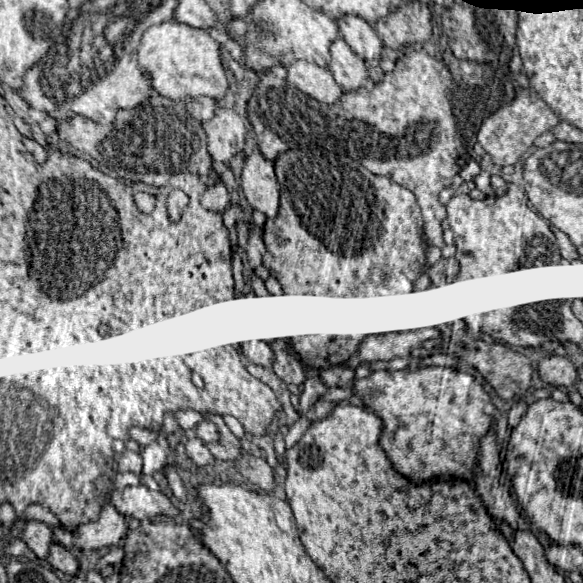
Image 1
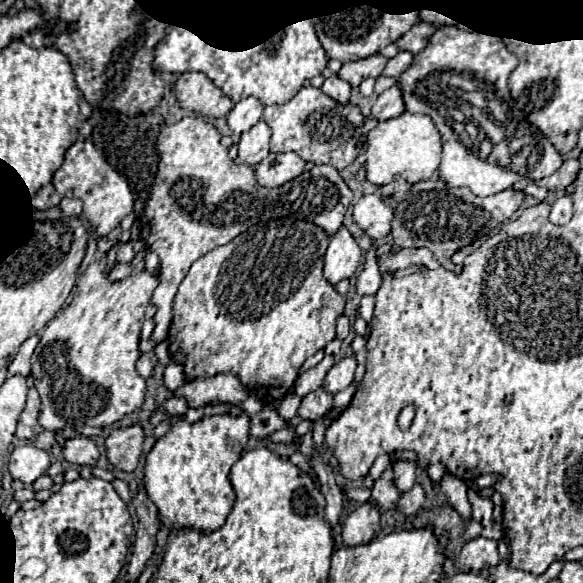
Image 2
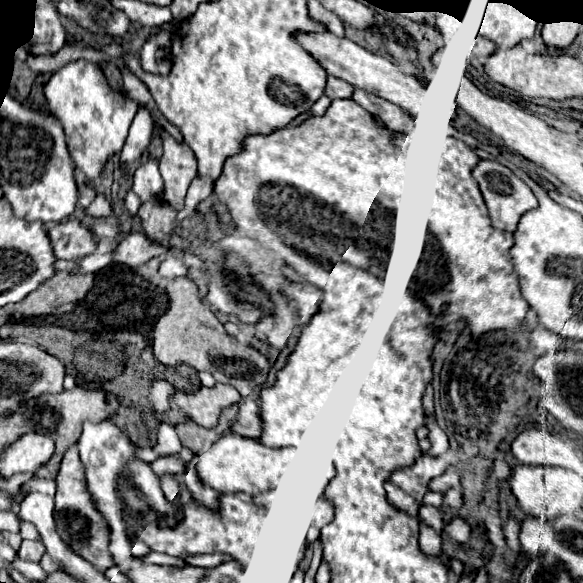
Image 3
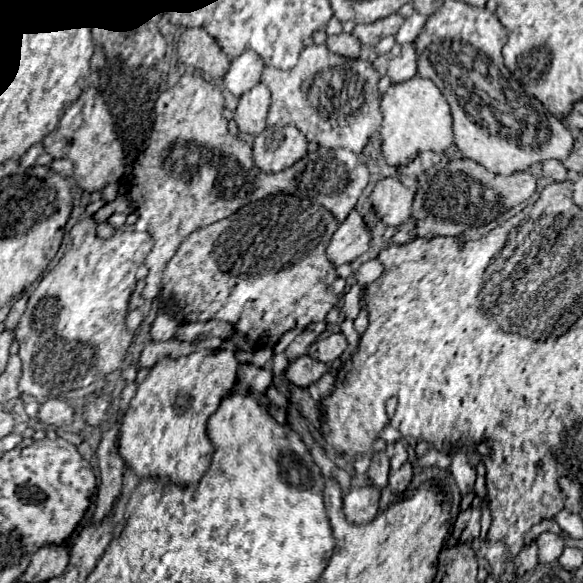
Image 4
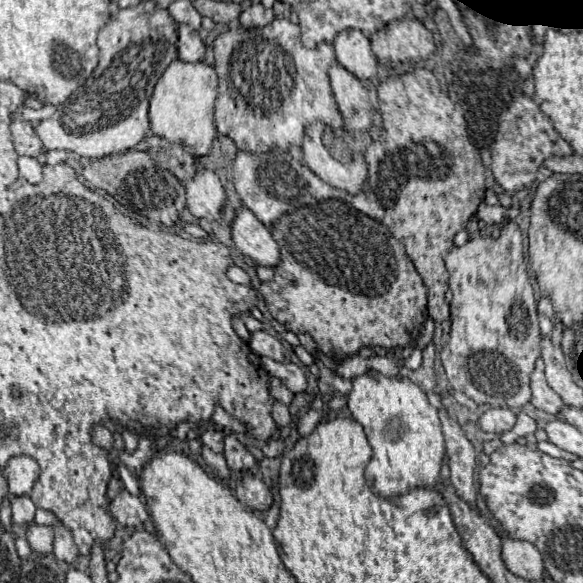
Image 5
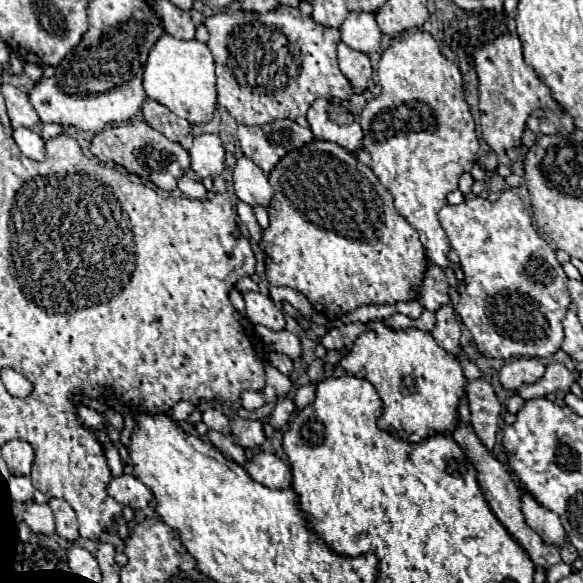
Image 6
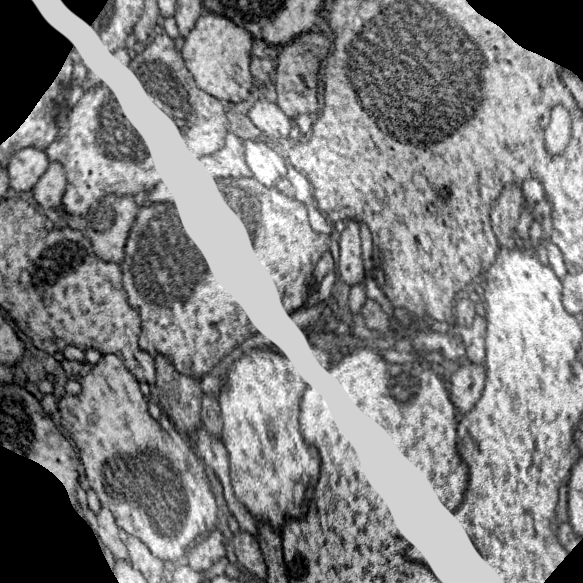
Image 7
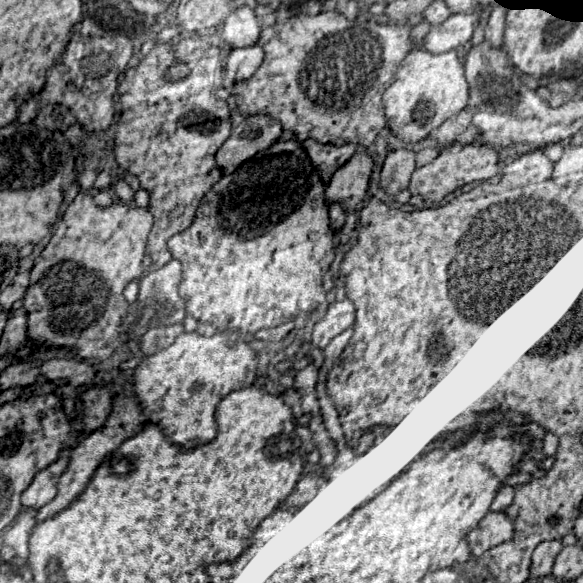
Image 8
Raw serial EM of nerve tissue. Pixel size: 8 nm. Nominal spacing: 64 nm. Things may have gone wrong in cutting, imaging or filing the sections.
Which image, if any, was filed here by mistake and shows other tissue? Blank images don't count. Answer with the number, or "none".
3

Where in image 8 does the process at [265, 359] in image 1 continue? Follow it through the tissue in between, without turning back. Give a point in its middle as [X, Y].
[340, 316]

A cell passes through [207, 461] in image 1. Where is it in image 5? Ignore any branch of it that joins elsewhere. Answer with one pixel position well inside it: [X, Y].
[216, 463]

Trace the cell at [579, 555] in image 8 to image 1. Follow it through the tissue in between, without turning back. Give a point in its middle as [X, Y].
[38, 536]

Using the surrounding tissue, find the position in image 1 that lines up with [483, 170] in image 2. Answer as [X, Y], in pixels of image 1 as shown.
[98, 95]

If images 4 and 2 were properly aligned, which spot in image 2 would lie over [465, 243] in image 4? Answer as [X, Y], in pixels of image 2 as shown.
[449, 258]

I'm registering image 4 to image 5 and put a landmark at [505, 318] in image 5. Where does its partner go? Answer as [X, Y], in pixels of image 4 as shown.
[61, 306]

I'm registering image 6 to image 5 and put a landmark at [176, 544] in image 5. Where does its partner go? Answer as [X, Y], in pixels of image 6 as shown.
[188, 528]

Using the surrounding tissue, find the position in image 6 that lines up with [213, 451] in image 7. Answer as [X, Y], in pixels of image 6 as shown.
[449, 334]

